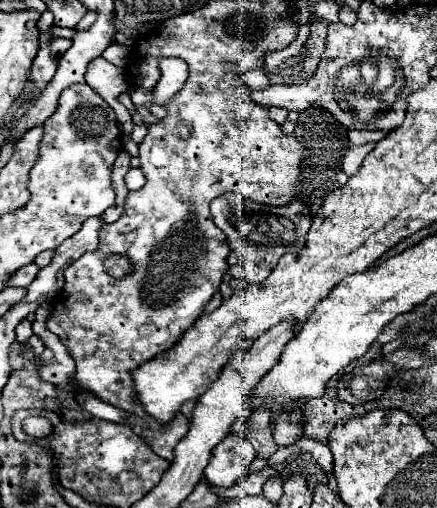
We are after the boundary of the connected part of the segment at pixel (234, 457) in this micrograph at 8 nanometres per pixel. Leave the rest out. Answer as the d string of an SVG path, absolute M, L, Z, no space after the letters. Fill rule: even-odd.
M227 435L213 449L213 457L205 467L205 479L215 487L229 489L247 475L253 459L255 449L251 449L251 443L245 437Z

